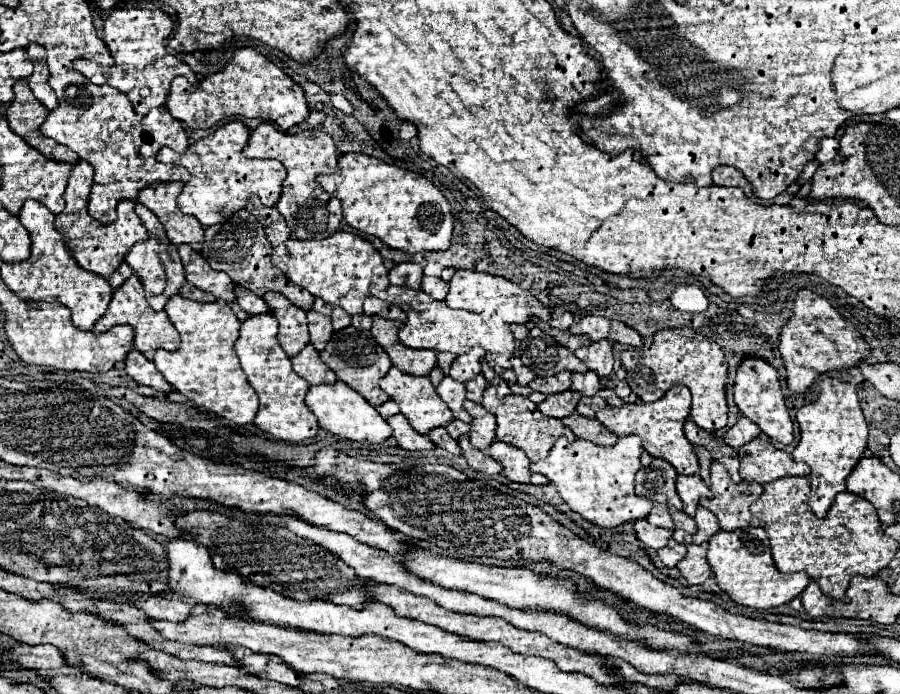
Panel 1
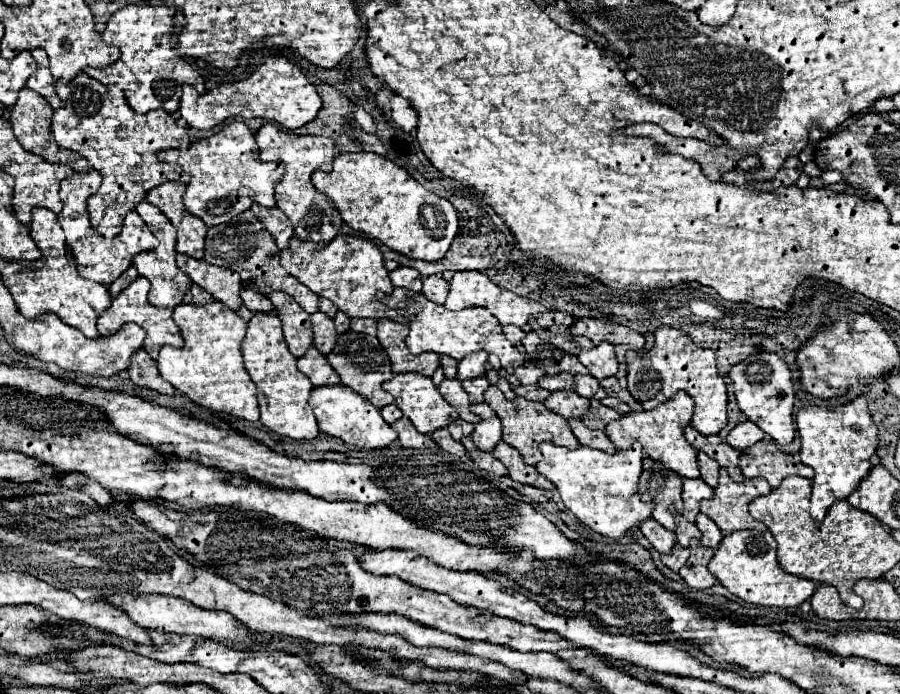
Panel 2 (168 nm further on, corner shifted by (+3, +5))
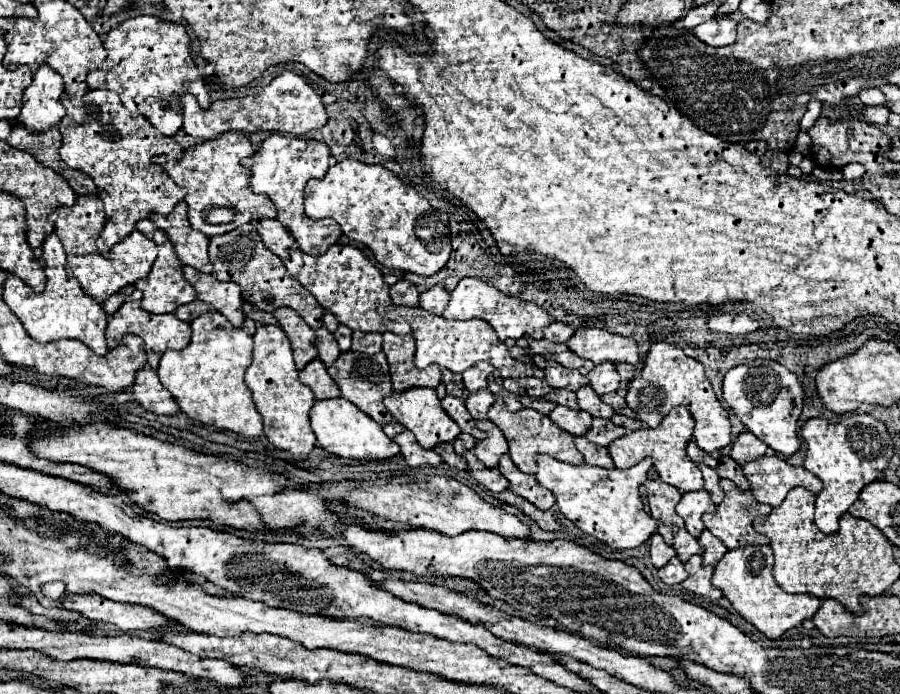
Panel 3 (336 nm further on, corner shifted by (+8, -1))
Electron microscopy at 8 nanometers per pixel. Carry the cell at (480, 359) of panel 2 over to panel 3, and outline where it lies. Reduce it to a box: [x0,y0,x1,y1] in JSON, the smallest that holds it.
[462,363,494,393]

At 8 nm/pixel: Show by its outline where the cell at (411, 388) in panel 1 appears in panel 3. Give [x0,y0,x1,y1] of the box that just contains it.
[384,387,460,449]

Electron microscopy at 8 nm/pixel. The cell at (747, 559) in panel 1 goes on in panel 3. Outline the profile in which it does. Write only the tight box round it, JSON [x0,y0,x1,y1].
[712,545,822,639]

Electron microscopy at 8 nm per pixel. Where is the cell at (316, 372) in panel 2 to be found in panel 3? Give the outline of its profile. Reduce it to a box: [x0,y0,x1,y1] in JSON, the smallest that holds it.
[300,359,340,399]

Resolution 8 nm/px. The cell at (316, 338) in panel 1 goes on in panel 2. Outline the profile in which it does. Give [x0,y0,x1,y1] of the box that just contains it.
[311,311,337,355]

